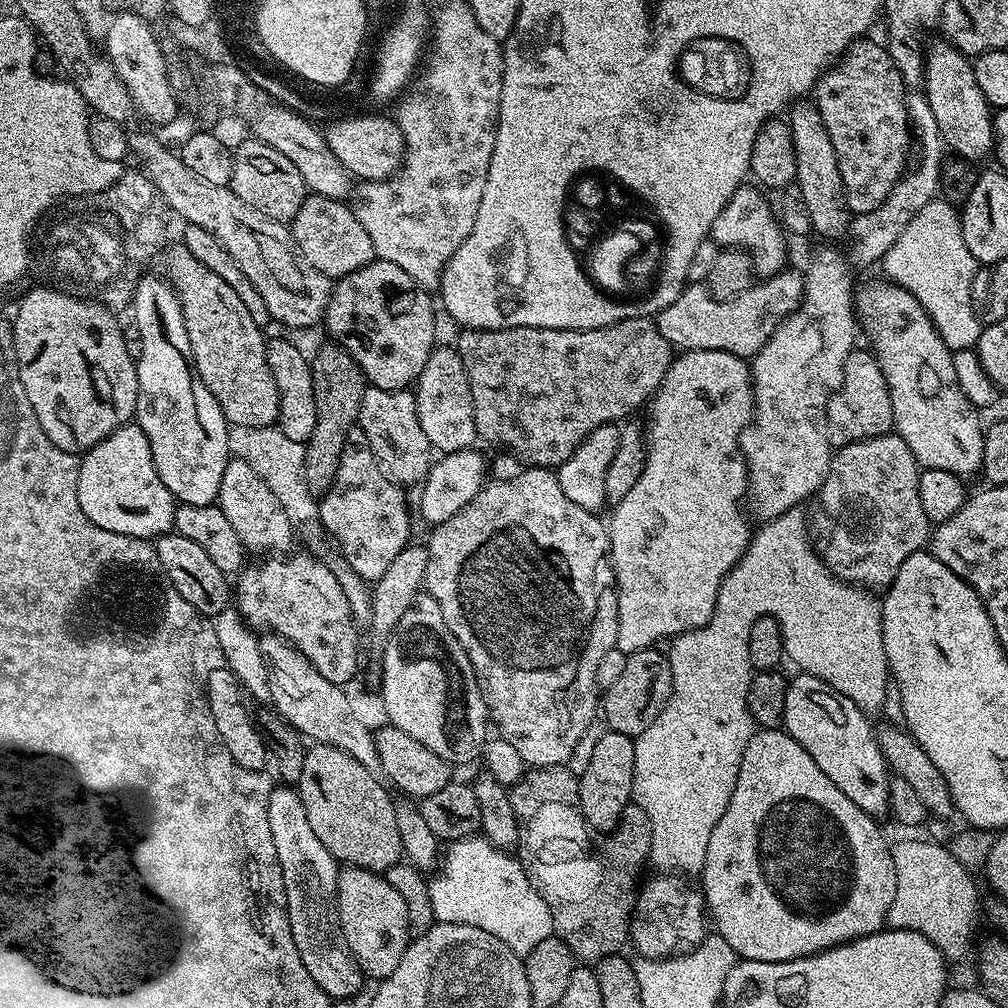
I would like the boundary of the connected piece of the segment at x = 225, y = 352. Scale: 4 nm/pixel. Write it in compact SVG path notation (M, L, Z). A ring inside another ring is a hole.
M176 246L168 252L164 260L163 275L167 277L173 288L176 289L176 297L182 306L182 318L186 326L186 334L190 338L190 350L192 351L192 366L202 378L206 390L214 394L222 414L228 419L229 425L237 424L247 428L270 428L280 419L280 398L278 386L274 382L274 374L266 362L266 336L263 336L261 325L250 318L250 310L246 310L242 298L234 294L230 282L226 282L214 270L202 263L190 250L183 246Z

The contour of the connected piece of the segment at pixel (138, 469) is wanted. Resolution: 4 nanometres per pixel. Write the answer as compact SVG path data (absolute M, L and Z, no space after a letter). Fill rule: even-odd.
M135 422L123 424L114 434L110 434L98 446L83 453L78 474L78 502L82 506L82 514L94 522L94 526L102 526L102 530L110 530L114 534L137 536L143 540L152 540L165 532L173 531L176 522L177 501L166 490L166 486L158 478L158 470L150 454L150 442L146 434Z

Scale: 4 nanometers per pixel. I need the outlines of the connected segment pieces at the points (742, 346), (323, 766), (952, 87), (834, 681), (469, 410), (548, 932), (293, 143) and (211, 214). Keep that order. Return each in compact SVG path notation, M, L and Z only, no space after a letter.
M791 270L761 279L729 300L715 300L707 283L692 282L680 291L670 306L656 313L654 319L658 334L662 334L673 349L686 352L726 350L735 356L751 358L770 342L774 330L778 330L783 320L800 305L803 293L803 275Z
M313 743L304 754L298 791L302 806L306 806L306 819L314 834L318 834L318 842L330 850L337 862L384 874L401 863L404 846L398 832L396 804L380 780L377 773L350 758L346 750L338 750L331 743Z
M937 39L937 44L929 43L924 58L924 85L928 93L928 105L934 110L938 121L940 137L945 145L952 148L961 160L979 162L994 148L994 112L986 102L978 78L974 78L973 61L957 50L947 40Z
M803 507L791 508L786 510L786 514L782 514L774 520L763 521L759 525L760 528L757 527L753 531L748 548L742 554L739 562L730 570L730 574L724 579L718 590L718 602L714 606L714 614L710 618L710 622L706 622L706 626L702 626L698 630L684 632L681 636L675 637L670 646L667 658L670 662L670 674L672 675L672 696L668 700L668 705L658 714L658 718L654 718L654 722L650 722L650 726L646 726L646 730L642 730L642 734L635 737L634 782L632 783L632 800L638 806L642 806L642 810L646 810L653 831L650 864L652 868L653 866L656 867L656 870L661 873L703 873L704 863L706 862L706 846L710 846L710 834L714 834L714 826L718 826L722 814L726 814L726 806L730 806L730 794L734 794L734 786L738 782L738 770L742 766L742 754L746 754L746 742L750 742L752 733L757 731L758 728L748 709L748 691L754 675L754 669L748 657L748 643L750 642L750 630L754 626L754 622L765 618L771 618L778 622L778 626L784 632L785 641L790 642L790 660L792 656L793 662L800 667L797 669L801 673L814 678L822 678L822 682L826 682L826 686L830 686L834 690L838 690L838 694L850 698L850 702L857 704L866 714L879 713L883 706L883 698L886 697L890 673L888 671L888 659L886 658L886 646L882 642L881 601L877 597L875 600L872 597L875 595L869 589L861 588L858 584L847 584L845 580L838 579L828 569L828 565L824 563L819 551L810 539L810 520L806 512L804 516L804 511Z
M455 347L433 348L420 379L414 385L414 395L418 422L422 422L422 430L437 453L466 450L477 443L470 382L459 351Z
M483 835L451 841L436 874L428 880L428 889L439 923L478 926L478 930L494 934L498 942L506 942L510 950L521 954L534 950L538 942L546 942L546 938L554 935L551 910L530 882L519 859L495 848Z
M272 102L268 105L269 108L264 108L257 114L256 121L252 124L251 135L266 142L266 146L274 146L278 154L286 154L286 158L294 162L298 174L302 174L309 193L344 200L353 191L354 180L344 169L342 162L334 158L334 150L330 150L323 131L307 117L293 112L280 103Z
M139 130L135 136L130 138L127 147L130 152L138 152L140 156L143 156L145 162L143 173L152 180L163 203L169 209L172 207L184 219L185 225L202 226L202 230L214 234L214 238L218 238L218 242L222 242L222 246L230 254L230 258L234 258L234 262L238 262L238 266L242 266L242 274L246 274L246 278L250 278L250 282L254 282L254 290L258 290L258 294L262 294L262 302L266 302L268 315L273 321L277 320L278 323L285 324L288 328L312 328L315 324L317 327L323 321L330 295L329 277L314 270L314 266L310 266L310 262L306 262L306 258L302 258L292 237L291 227L287 223L274 218L266 218L266 214L254 210L254 206L246 206L246 202L242 202L242 198L238 198L238 194L234 194L231 186L206 182L202 178L198 178L198 174L194 174L187 168L173 149L171 152L158 137L151 136L145 130Z

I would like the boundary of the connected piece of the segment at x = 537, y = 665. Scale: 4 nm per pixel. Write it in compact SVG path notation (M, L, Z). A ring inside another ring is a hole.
M528 466L523 470L525 472L520 472L509 480L496 480L493 484L492 481L485 483L479 494L465 508L458 510L458 514L454 514L446 522L437 524L431 529L432 537L426 540L428 561L423 591L432 596L434 602L438 602L438 606L442 606L442 618L446 618L446 626L450 626L450 634L454 634L462 650L466 650L495 731L522 754L525 765L535 769L549 768L555 764L567 765L579 739L588 728L593 727L595 720L592 719L598 716L596 687L598 666L602 663L605 654L616 647L618 598L605 521L603 519L600 521L601 517L597 513L582 510L582 506L570 502L570 498L562 494L562 486L558 486L558 478L553 469Z

